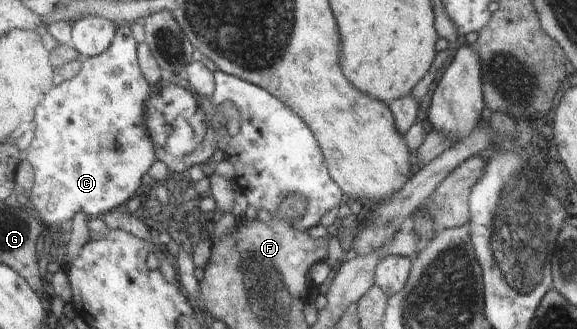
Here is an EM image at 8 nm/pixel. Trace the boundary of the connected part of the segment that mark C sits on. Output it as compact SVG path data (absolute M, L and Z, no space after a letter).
M120 24L120 28L116 29L112 43L100 55L94 57L81 58L81 66L79 72L68 81L63 81L59 85L55 85L38 106L35 122L32 123L35 129L33 142L28 149L28 159L33 163L36 170L36 185L31 193L31 207L37 216L49 226L59 226L67 220L72 220L74 214L84 212L88 218L101 218L101 214L117 209L123 202L127 202L135 190L141 186L141 178L143 174L149 170L149 166L158 160L155 149L156 144L151 140L148 126L146 125L146 103L149 100L149 84L145 74L141 74L141 65L137 62L137 42L131 36L129 24Z

